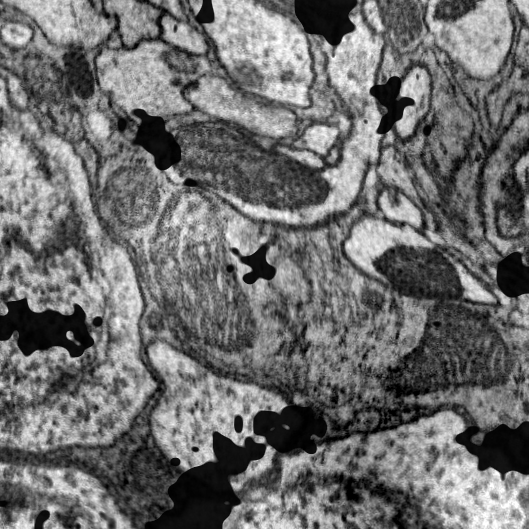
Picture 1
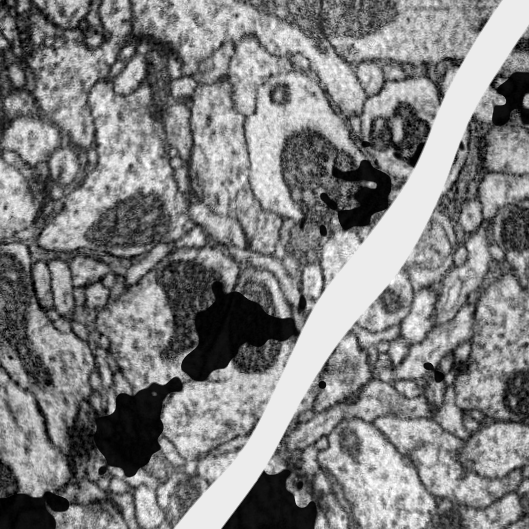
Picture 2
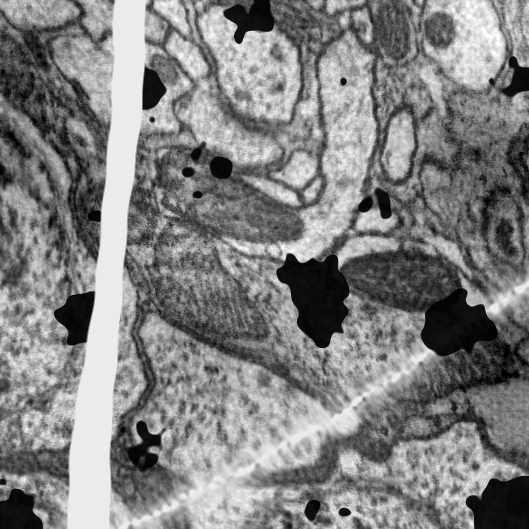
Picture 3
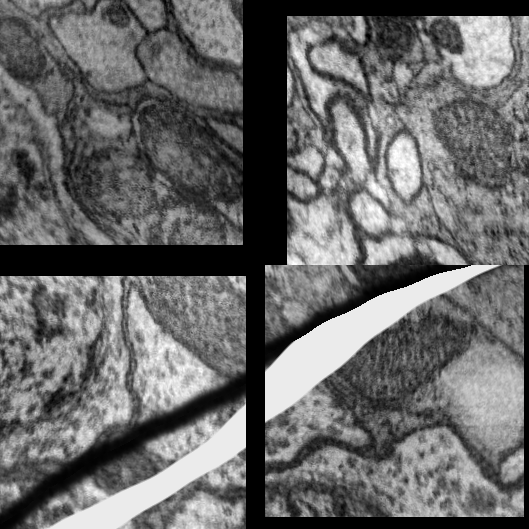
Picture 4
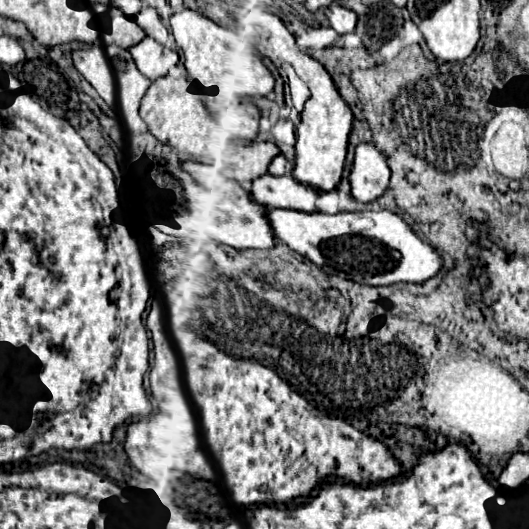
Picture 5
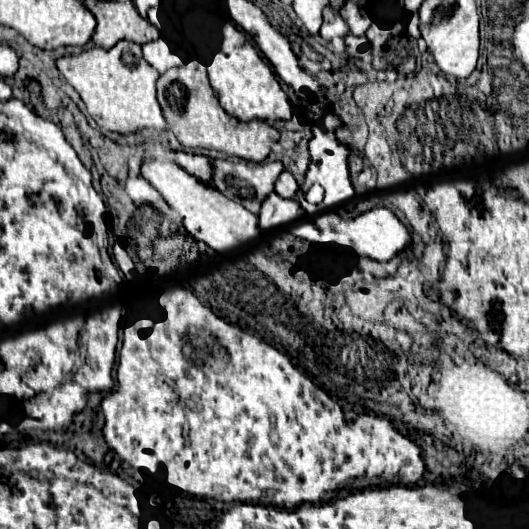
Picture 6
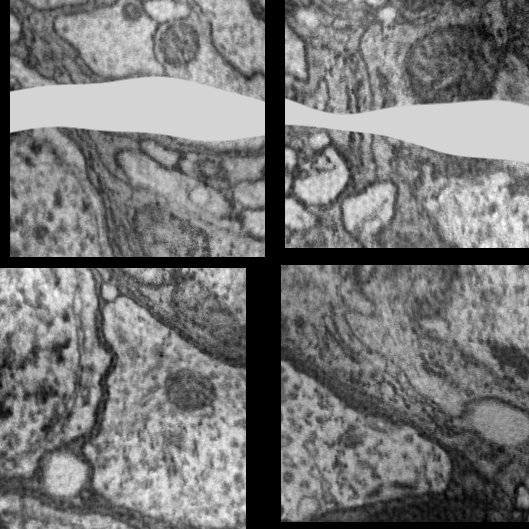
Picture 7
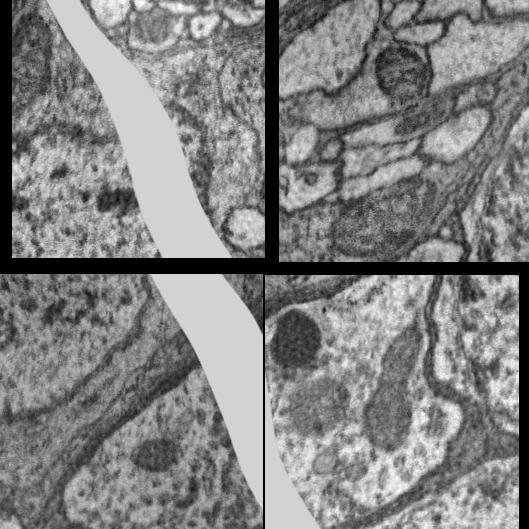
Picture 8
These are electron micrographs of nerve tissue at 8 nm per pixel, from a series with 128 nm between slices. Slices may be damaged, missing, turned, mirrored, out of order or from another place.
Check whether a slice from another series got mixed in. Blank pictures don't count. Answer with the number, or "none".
2

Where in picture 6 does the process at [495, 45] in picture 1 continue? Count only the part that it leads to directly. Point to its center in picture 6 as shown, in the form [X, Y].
[449, 22]

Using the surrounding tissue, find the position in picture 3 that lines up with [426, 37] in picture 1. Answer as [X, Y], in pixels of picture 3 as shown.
[423, 52]

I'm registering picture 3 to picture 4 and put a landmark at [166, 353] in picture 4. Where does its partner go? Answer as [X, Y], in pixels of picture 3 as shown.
[178, 341]

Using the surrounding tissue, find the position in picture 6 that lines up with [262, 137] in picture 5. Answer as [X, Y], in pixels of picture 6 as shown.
[280, 157]

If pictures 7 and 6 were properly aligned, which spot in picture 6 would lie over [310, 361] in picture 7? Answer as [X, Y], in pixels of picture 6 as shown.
[287, 328]

